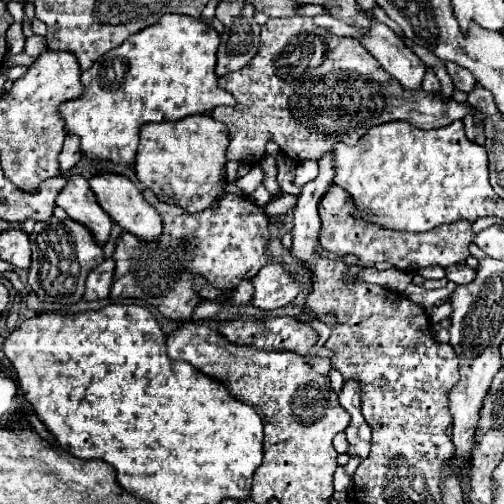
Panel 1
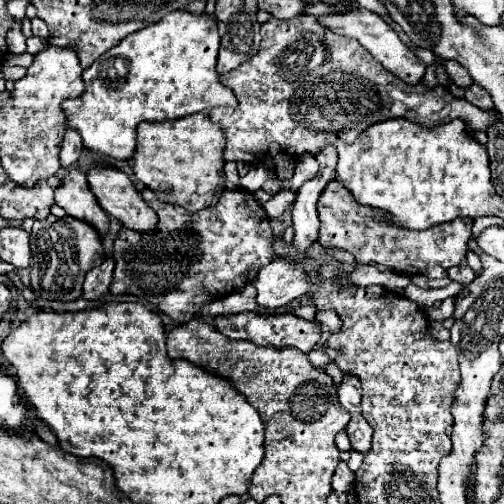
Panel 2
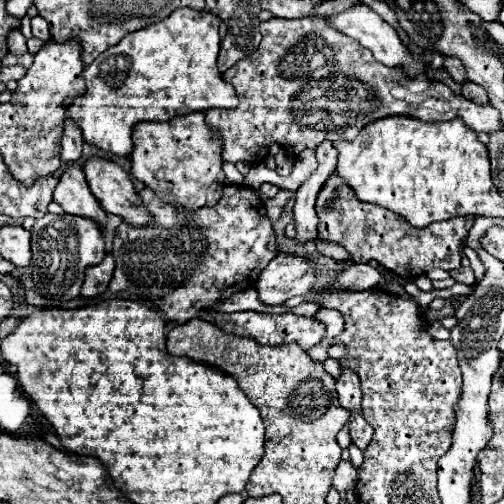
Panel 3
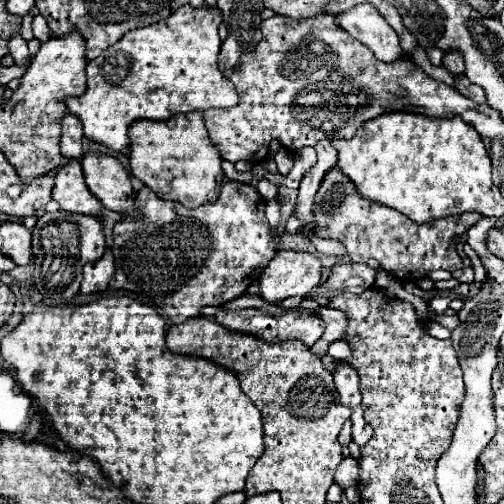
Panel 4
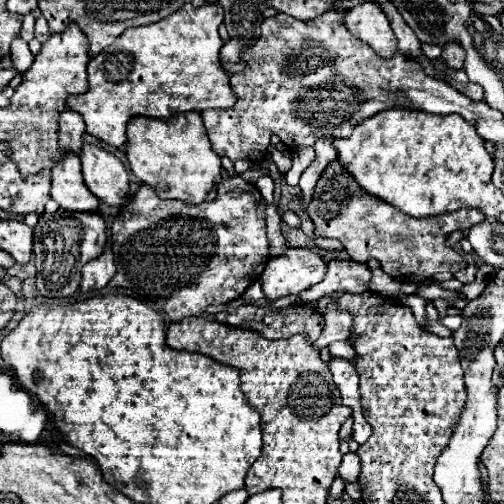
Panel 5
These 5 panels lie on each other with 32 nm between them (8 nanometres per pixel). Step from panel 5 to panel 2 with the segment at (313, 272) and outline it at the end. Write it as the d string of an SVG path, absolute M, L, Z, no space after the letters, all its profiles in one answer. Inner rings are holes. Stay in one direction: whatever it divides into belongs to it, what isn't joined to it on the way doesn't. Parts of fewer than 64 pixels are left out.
M276 258L264 268L260 268L256 280L256 304L262 308L286 306L294 298L310 290L310 282L304 270L292 266L288 260Z

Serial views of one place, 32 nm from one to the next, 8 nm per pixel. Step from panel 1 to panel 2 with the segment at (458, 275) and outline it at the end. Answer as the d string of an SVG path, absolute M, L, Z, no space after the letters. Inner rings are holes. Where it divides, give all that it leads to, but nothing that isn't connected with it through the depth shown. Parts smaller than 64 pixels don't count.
M466 264L456 266L456 268L448 268L446 272L448 272L448 278L454 280L454 282L458 282L458 284L470 284L476 278L474 270L470 266L466 266Z

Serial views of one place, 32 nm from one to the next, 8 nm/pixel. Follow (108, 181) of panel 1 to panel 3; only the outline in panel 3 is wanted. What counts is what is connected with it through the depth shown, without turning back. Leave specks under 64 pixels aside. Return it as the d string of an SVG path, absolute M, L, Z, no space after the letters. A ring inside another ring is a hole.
M90 158L84 174L92 194L106 212L120 216L130 226L140 228L152 224L152 216L134 190L130 176L118 164L102 158Z

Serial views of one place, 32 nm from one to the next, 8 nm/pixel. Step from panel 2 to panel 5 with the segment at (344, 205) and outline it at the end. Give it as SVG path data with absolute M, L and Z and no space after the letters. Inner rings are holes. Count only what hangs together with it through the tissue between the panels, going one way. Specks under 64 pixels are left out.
M336 160L320 176L314 198L308 206L308 214L314 222L314 234L322 238L336 238L344 244L350 260L368 262L376 258L382 270L400 282L430 280L436 272L458 272L466 266L462 256L446 245L452 232L468 232L480 224L486 216L480 210L462 208L460 212L414 220L394 206L374 200L364 194L356 180Z

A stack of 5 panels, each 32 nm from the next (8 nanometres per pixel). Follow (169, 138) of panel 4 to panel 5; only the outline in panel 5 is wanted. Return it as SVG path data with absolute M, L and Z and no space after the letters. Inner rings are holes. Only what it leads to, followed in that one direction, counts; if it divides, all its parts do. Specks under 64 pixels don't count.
M184 112L174 118L174 124L142 116L132 118L126 136L126 156L132 174L142 184L152 186L160 198L182 200L190 206L214 198L216 186L222 180L222 164L220 156L212 152L200 112Z

